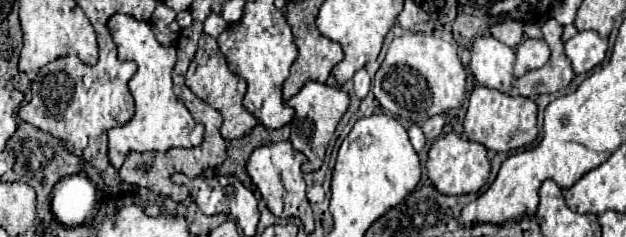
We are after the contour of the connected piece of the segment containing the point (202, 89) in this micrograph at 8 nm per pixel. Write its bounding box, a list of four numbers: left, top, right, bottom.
[187,35,257,141]

